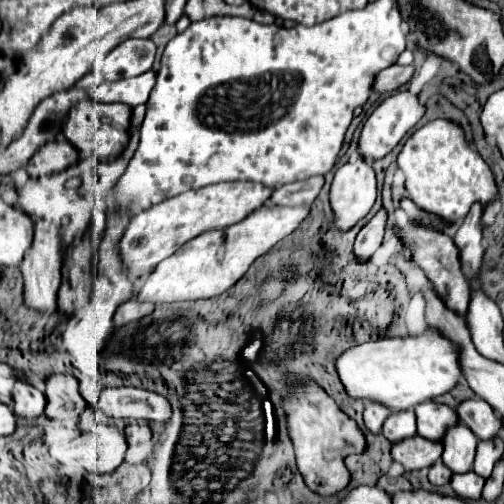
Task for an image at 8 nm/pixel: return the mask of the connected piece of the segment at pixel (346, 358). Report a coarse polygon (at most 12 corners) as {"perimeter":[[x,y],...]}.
{"perimeter":[[430,328],[346,350],[352,398],[406,410],[450,392],[460,348]]}

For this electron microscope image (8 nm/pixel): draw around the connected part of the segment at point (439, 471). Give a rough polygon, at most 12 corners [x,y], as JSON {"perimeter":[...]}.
{"perimeter":[[438,460],[428,474],[436,486],[450,482],[452,472]]}

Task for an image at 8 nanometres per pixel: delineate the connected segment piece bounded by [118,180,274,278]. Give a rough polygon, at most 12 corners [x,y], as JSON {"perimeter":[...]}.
{"perimeter":[[220,182],[166,198],[118,244],[128,276],[206,230],[240,222],[274,188]]}

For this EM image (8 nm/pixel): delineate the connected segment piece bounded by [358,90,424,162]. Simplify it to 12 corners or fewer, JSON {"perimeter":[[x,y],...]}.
{"perimeter":[[410,90],[394,92],[364,122],[360,156],[384,158],[422,116]]}

